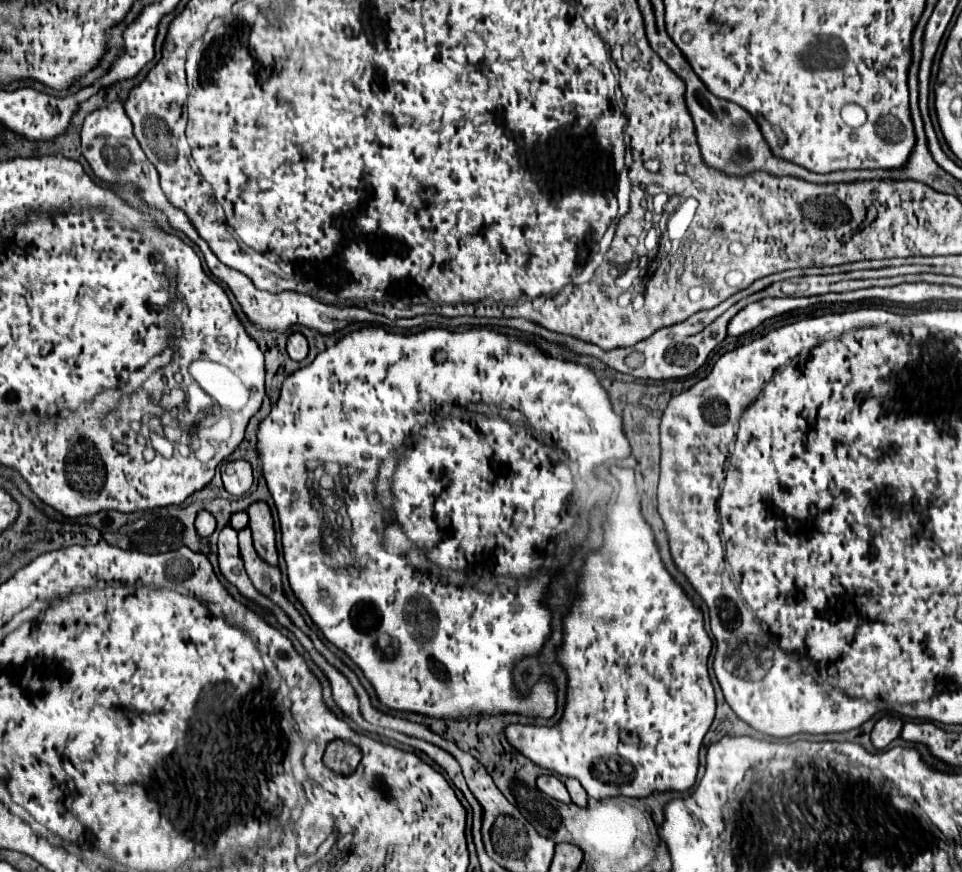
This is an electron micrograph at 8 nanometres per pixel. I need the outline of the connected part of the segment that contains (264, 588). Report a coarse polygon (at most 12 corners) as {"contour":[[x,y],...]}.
{"contour":[[238,531],[240,555],[252,583],[284,609],[278,565],[266,565],[252,531]]}

